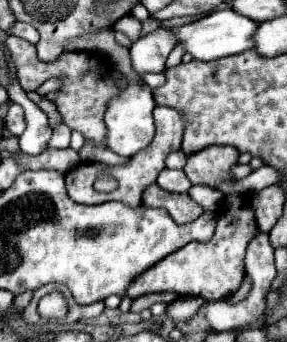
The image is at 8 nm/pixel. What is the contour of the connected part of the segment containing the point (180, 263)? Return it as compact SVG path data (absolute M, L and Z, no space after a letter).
M232 194L224 200L216 234L210 242L190 242L184 248L168 254L152 268L138 274L126 290L126 296L136 298L150 292L176 292L182 296L200 296L204 300L220 300L234 294L244 278L244 252L248 242L256 236L256 220L248 200L240 194Z

